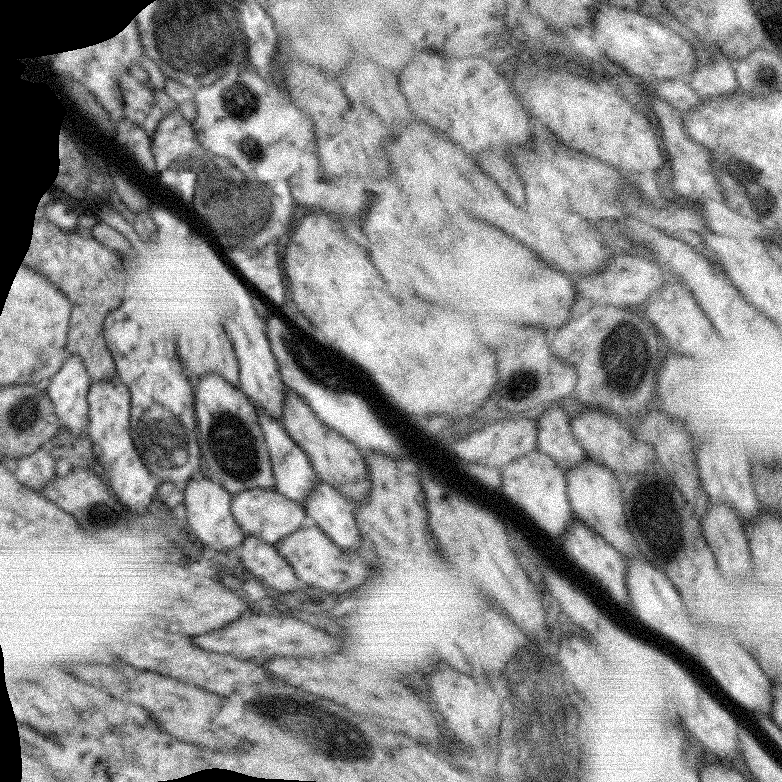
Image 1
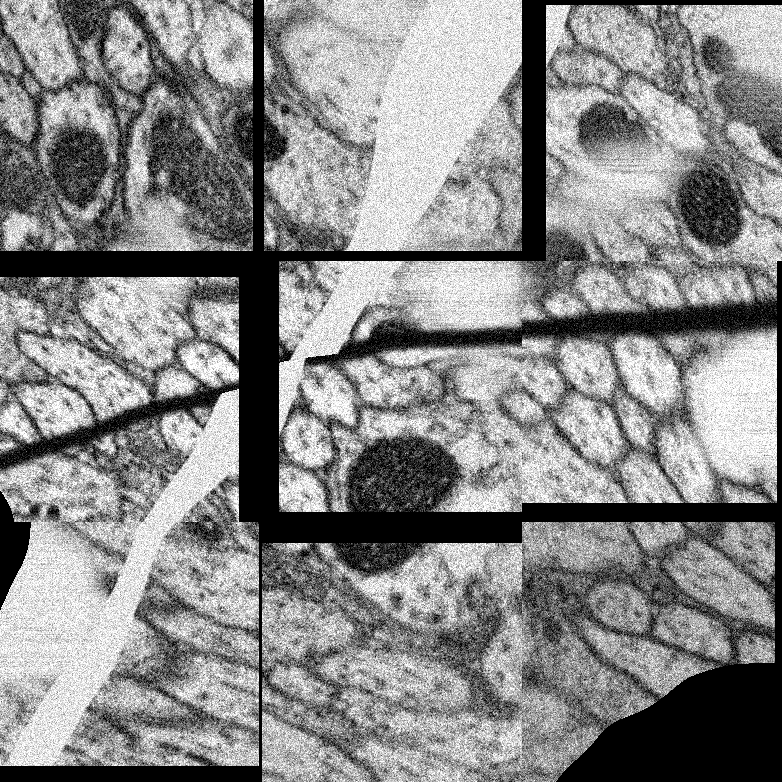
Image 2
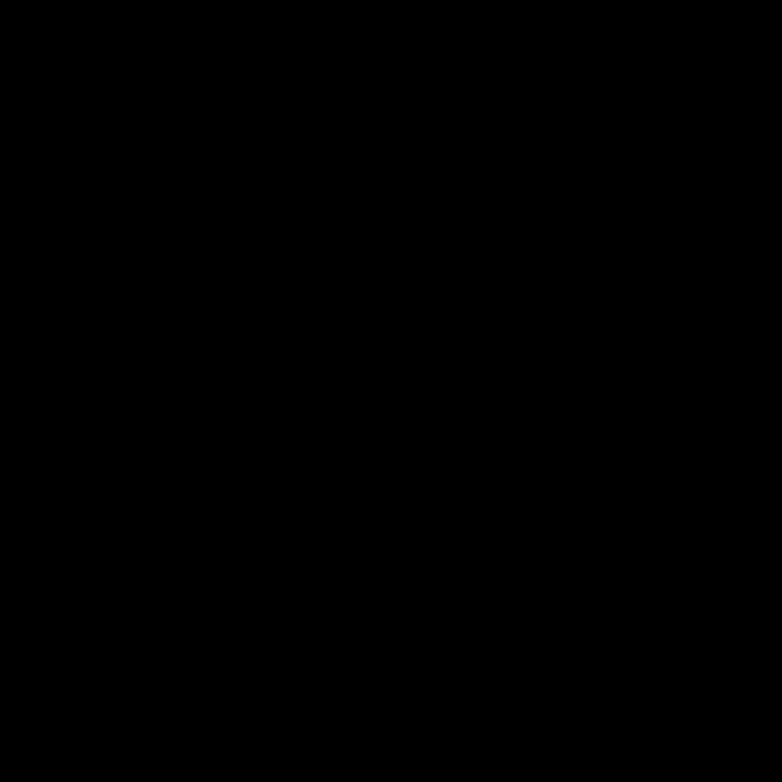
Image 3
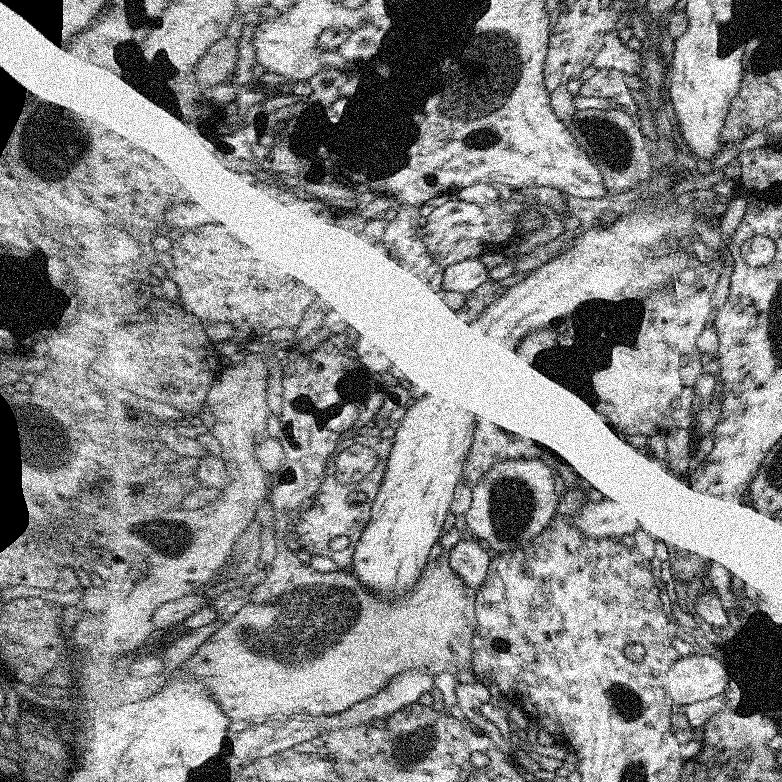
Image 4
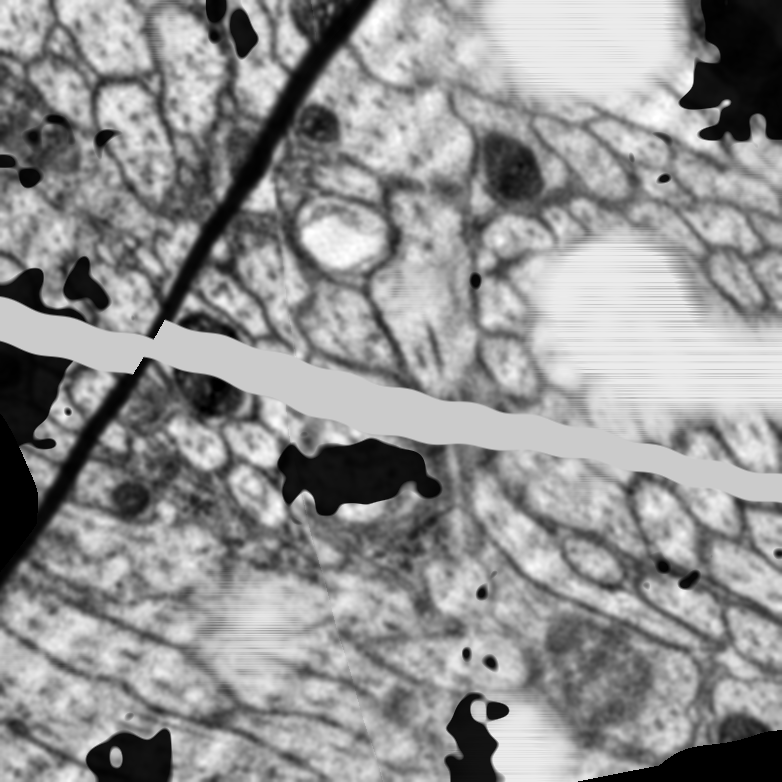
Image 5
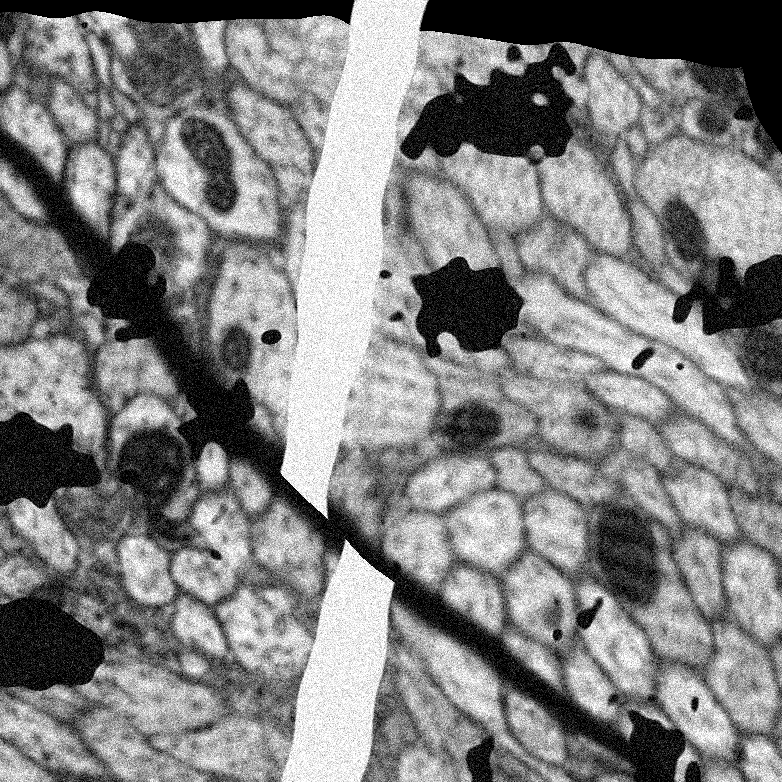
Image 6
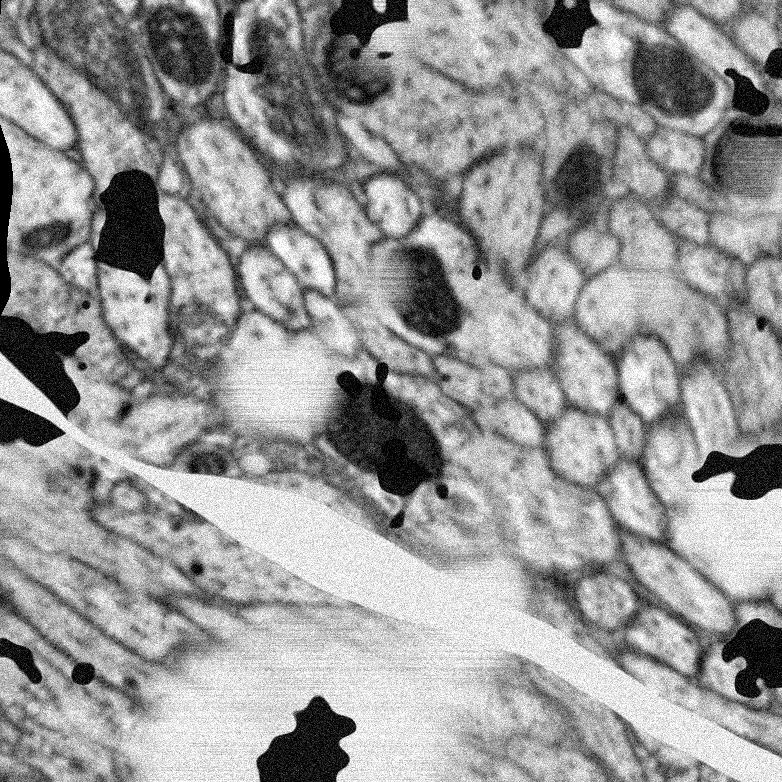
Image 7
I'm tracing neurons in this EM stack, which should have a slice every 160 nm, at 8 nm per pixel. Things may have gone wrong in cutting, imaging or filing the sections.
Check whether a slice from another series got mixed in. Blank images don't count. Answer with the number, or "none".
4

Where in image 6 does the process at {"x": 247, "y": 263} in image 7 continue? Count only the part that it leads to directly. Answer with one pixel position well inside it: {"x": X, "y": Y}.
{"x": 149, "y": 464}

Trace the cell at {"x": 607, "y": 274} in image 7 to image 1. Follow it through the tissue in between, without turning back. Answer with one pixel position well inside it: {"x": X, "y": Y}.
{"x": 597, "y": 494}

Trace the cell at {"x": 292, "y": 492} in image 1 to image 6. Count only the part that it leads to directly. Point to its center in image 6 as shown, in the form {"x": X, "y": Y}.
{"x": 210, "y": 456}

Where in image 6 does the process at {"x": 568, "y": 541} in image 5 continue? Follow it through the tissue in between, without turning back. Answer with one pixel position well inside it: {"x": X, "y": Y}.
{"x": 538, "y": 729}

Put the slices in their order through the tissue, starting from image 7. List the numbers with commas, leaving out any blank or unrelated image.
7, 2, 5, 6, 1

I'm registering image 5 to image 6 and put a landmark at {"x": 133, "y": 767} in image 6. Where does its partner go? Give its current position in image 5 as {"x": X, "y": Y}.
{"x": 222, "y": 678}

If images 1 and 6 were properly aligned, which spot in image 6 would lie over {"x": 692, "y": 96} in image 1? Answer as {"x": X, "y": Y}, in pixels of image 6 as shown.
{"x": 652, "y": 165}

